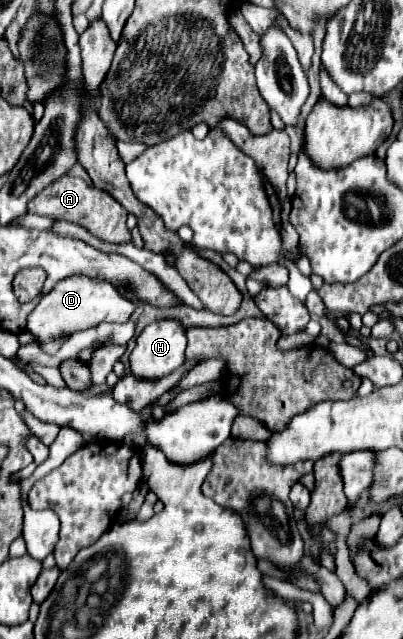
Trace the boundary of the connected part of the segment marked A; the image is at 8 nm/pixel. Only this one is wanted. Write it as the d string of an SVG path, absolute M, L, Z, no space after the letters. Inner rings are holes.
M72 176L58 178L56 182L46 186L40 194L36 194L28 202L28 212L39 216L52 216L52 218L58 218L58 220L74 222L74 224L86 228L96 238L106 240L106 242L114 242L114 244L130 242L130 232L126 228L128 212L110 194L106 194L104 190L98 190L94 186L88 186L80 178L72 178Z

